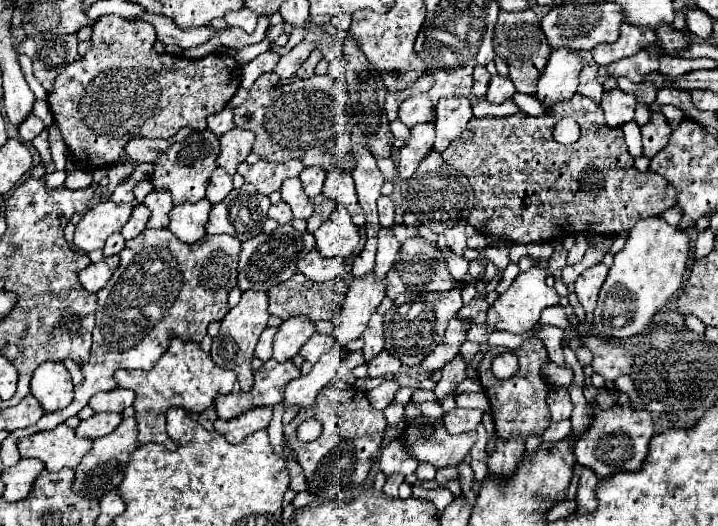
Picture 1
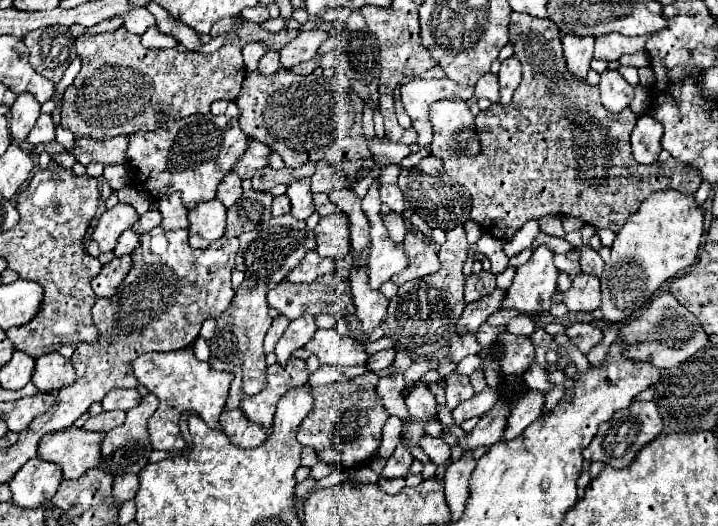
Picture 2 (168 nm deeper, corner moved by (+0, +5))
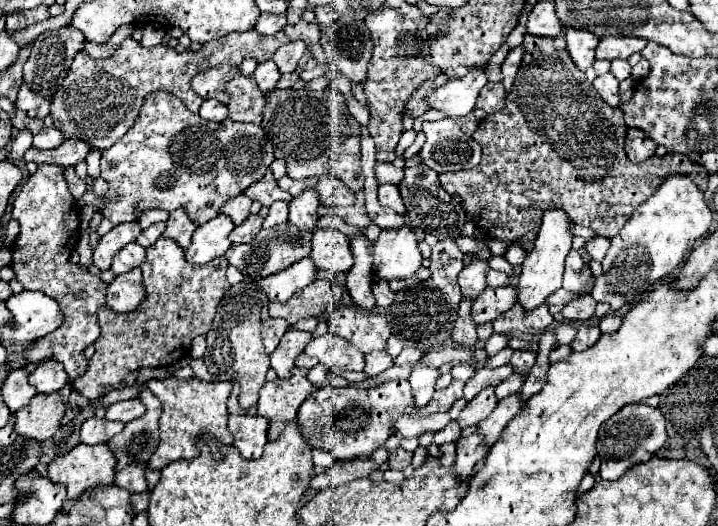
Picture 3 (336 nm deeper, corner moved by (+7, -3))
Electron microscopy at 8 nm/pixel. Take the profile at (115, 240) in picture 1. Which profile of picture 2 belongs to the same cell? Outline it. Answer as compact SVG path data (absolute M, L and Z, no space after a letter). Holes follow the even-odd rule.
M126 230L120 234L120 240L114 248L114 256L124 256L124 254L130 254L134 248L138 246L138 234L132 232L132 230Z

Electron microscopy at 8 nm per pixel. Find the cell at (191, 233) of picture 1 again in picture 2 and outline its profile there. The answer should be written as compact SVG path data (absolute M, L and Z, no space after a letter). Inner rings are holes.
M216 198L200 202L196 208L188 210L188 220L190 220L188 230L192 248L206 248L212 244L212 240L222 238L224 218L226 218L226 206Z

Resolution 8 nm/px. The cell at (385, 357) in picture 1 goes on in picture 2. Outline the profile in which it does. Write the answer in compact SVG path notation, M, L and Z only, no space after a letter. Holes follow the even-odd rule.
M388 348L388 350L380 350L378 354L374 354L372 358L368 358L368 364L366 368L372 370L372 372L380 372L380 370L386 370L392 362L394 362L394 348Z

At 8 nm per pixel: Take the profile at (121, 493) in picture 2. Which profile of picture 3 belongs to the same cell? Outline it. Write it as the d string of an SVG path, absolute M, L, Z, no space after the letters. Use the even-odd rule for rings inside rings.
M129 464L123 470L115 474L115 484L119 488L133 492L145 492L147 490L147 480L145 480L145 466L147 464Z

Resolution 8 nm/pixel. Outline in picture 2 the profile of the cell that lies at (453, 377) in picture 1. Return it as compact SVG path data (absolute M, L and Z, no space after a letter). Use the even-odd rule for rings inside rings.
M474 334L454 336L454 338L450 340L450 352L448 352L448 358L450 358L450 362L458 364L462 358L472 356L472 354L478 354L480 350L482 350L482 346L478 344L478 340L476 340Z

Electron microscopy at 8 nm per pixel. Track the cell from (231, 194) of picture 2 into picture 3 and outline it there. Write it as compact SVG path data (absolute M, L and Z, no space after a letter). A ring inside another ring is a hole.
M239 194L233 200L229 200L221 208L221 212L227 214L235 224L243 224L249 218L249 214L251 214L251 200L245 194Z

